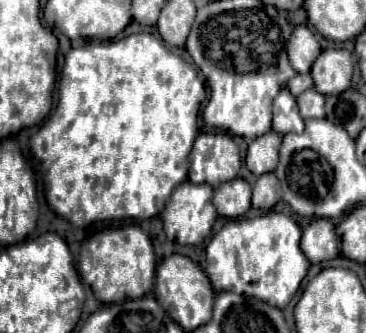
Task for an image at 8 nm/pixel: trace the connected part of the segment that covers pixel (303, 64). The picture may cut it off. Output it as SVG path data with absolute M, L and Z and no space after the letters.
M297 26L287 44L287 54L289 54L291 66L299 74L309 74L319 52L321 52L321 46L319 46L315 34L307 26Z

